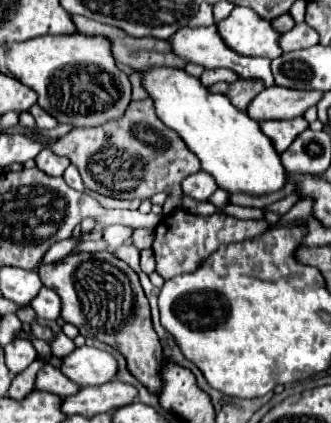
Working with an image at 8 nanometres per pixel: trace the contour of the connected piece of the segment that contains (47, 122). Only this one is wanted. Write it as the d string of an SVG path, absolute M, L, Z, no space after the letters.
M31 106L31 110L29 110L31 114L33 114L33 118L35 118L35 124L37 124L37 128L41 128L41 130L53 130L55 126L57 126L57 120L55 118L51 118L45 110L41 110L41 106Z

